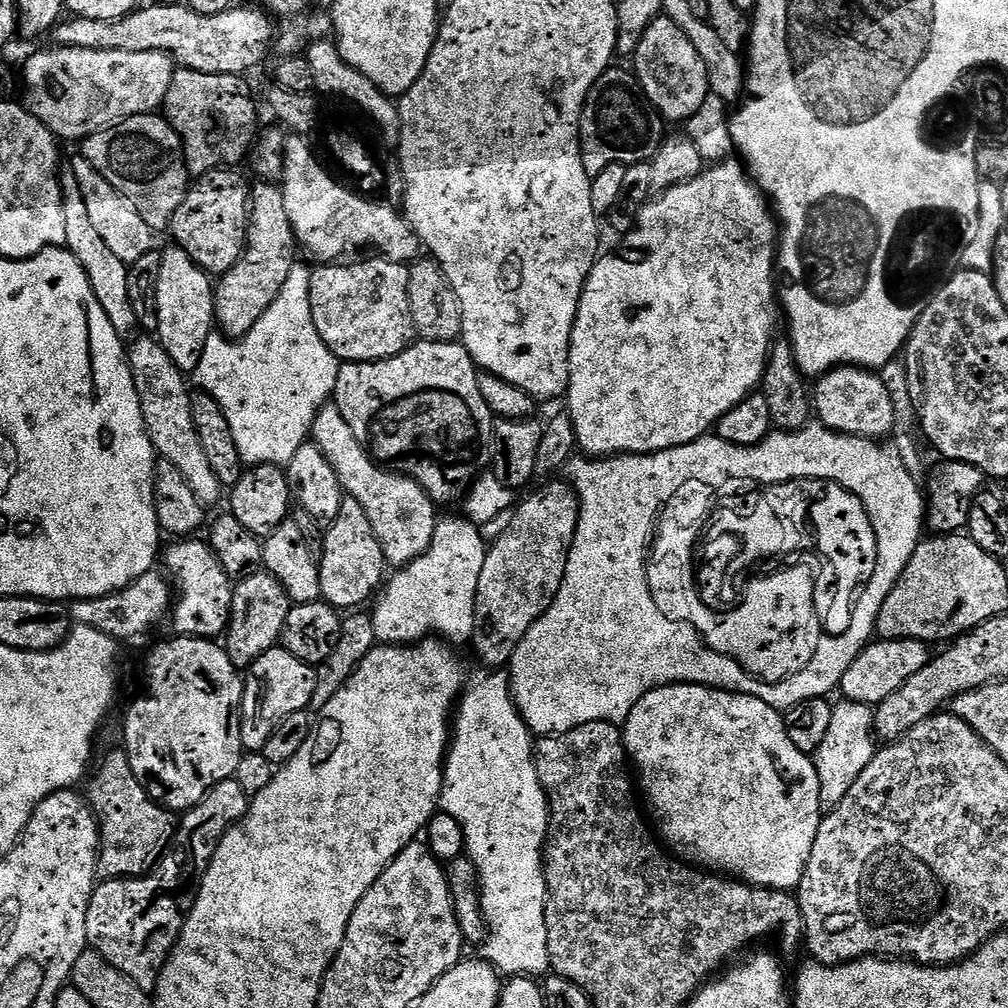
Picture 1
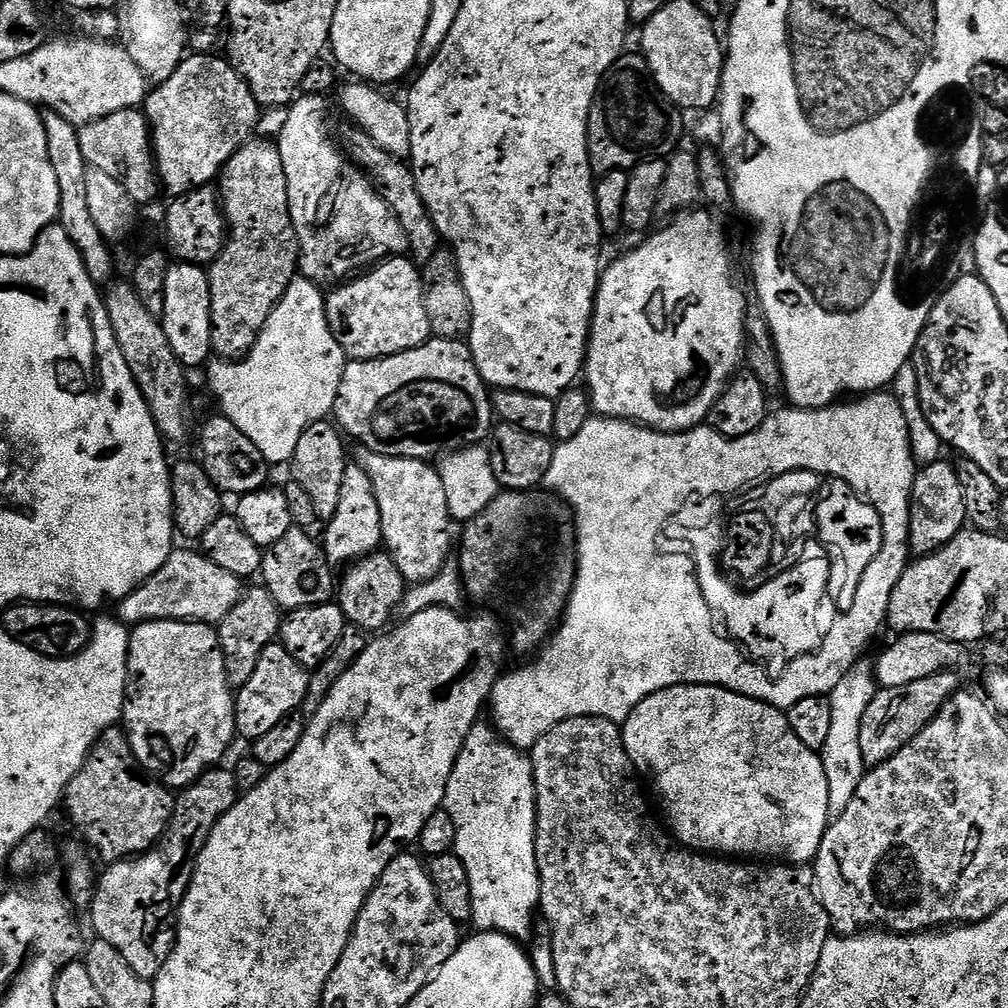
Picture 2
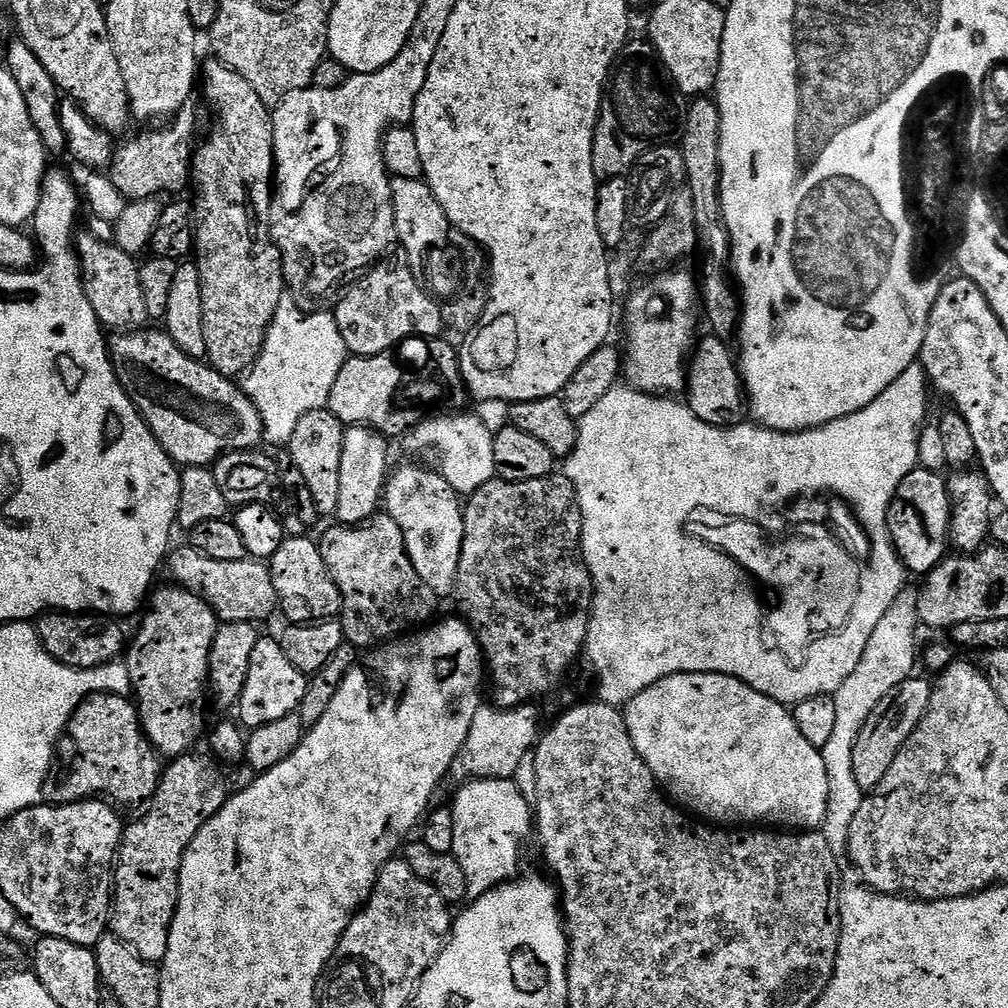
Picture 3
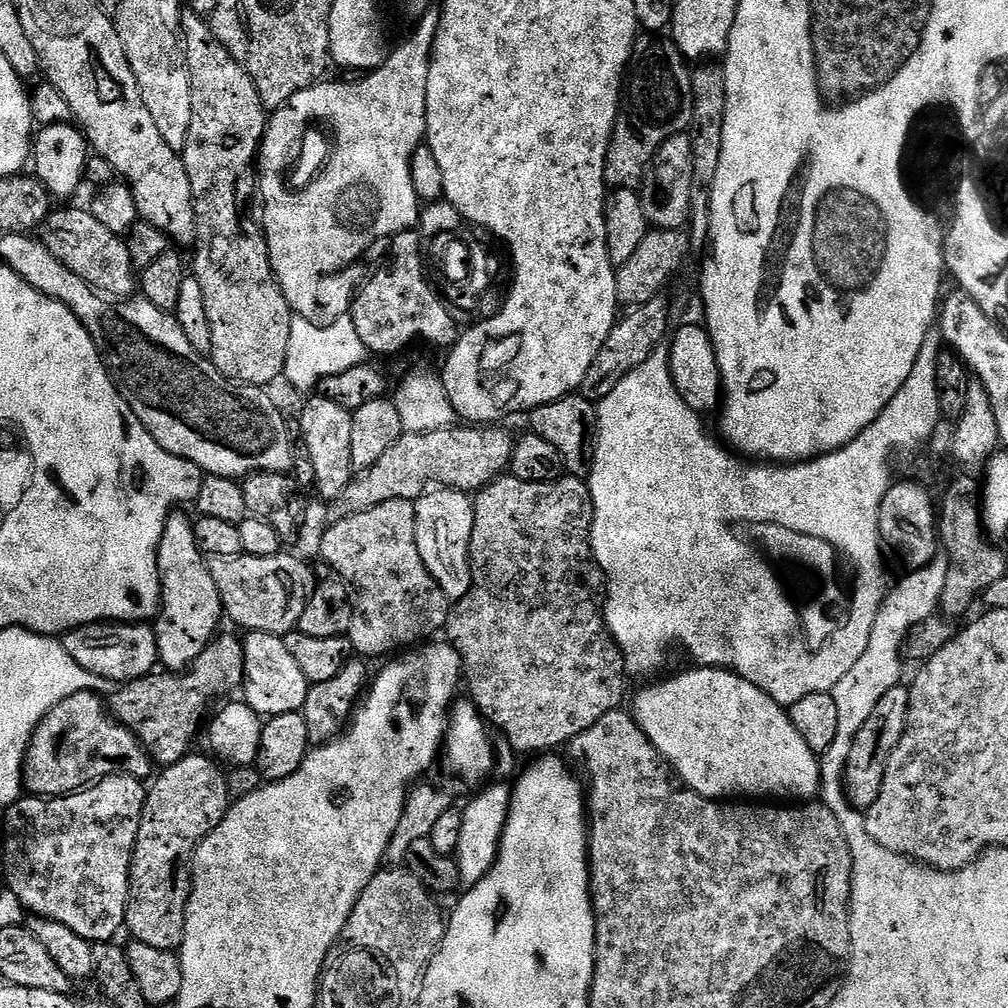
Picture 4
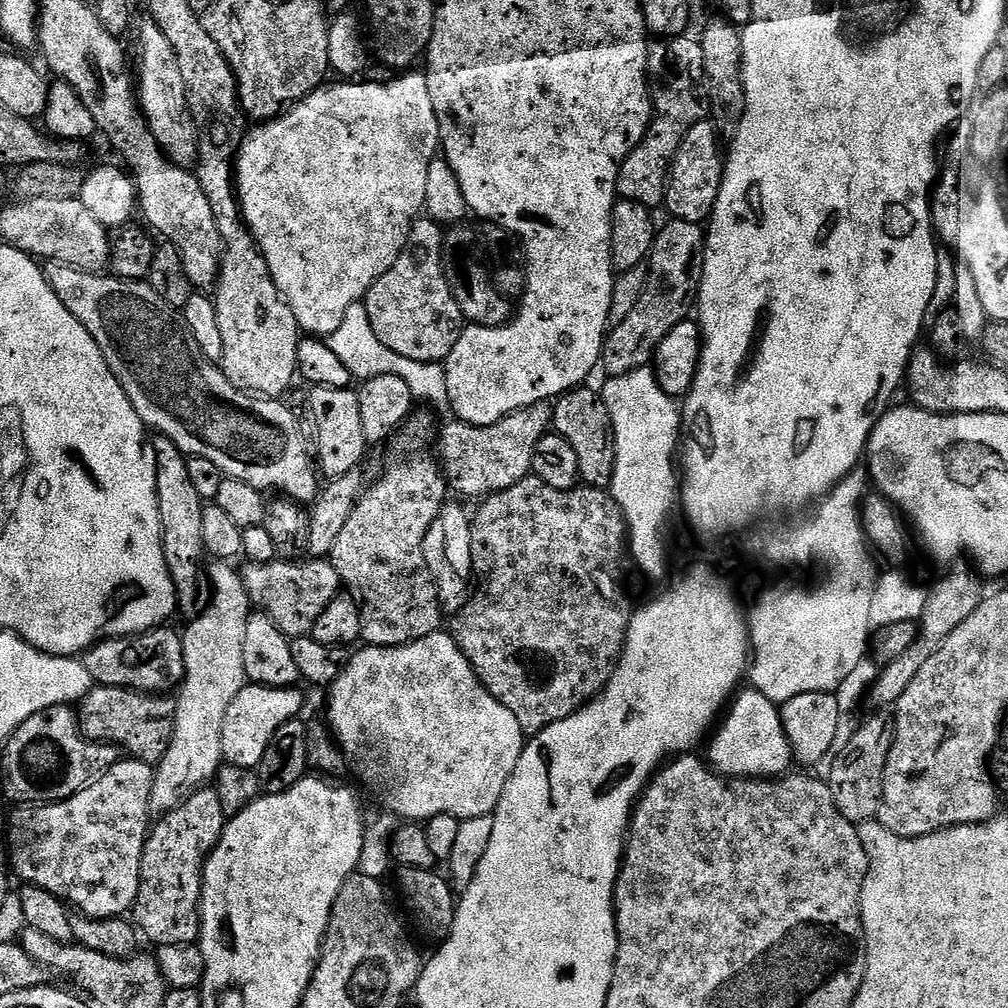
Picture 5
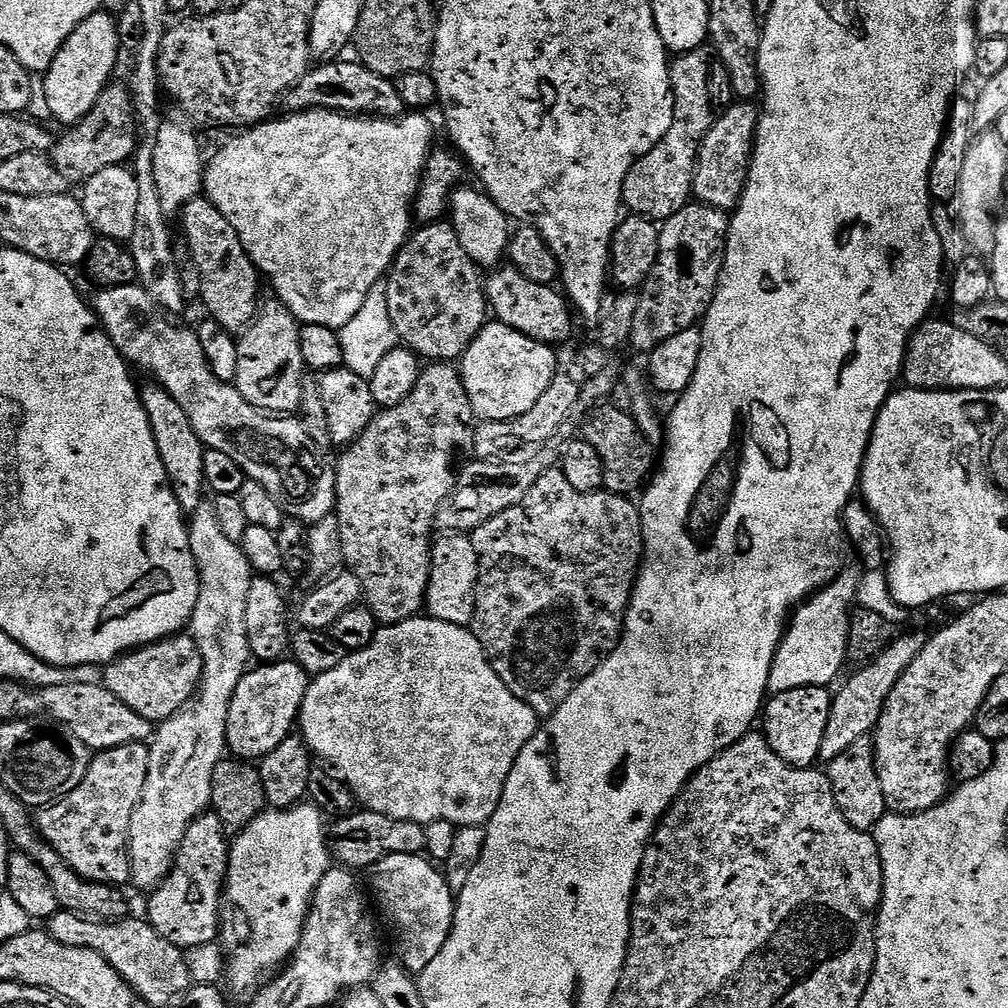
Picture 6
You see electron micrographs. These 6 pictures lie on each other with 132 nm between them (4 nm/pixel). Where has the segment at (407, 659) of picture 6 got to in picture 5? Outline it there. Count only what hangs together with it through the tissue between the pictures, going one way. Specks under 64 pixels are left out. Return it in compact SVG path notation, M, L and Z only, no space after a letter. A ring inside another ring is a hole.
M444 630L430 634L426 638L418 638L414 642L409 644L403 644L402 646L394 646L393 648L374 648L371 646L361 647L361 652L356 652L345 663L344 667L340 669L340 677L337 678L334 683L327 689L328 692L328 717L326 717L326 723L336 738L337 744L340 745L340 751L344 753L345 761L356 771L358 779L364 783L364 788L381 804L385 813L391 814L393 817L399 818L404 822L426 822L430 818L434 818L438 814L450 814L455 816L457 820L469 820L470 818L482 818L483 816L491 816L495 812L498 806L498 798L502 798L502 790L506 790L506 782L510 782L510 774L514 774L514 766L518 766L518 758L524 753L524 745L526 743L526 733L524 728L518 722L518 718L514 718L514 714L510 714L510 710L506 710L506 706L502 706L502 702L498 702L491 696L487 690L480 685L480 679L474 674L474 670L470 666L470 662L464 657L460 648L454 642L452 636Z

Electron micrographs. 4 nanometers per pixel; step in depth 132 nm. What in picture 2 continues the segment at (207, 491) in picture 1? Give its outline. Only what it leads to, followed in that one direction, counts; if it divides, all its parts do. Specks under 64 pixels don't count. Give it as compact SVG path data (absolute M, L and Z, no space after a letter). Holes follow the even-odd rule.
M131 282L115 284L107 289L109 292L104 296L104 305L110 318L110 326L114 330L114 338L118 338L122 358L126 358L130 374L134 374L146 398L161 437L168 442L184 440L188 436L188 384L184 381L186 369L178 362L174 350L170 350L163 323L154 314L150 314L135 286Z

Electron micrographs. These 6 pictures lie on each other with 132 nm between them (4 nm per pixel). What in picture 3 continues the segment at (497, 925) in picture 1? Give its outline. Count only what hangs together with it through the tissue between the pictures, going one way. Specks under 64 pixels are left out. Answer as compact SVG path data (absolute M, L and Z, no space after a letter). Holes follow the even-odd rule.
M515 779L469 780L461 783L456 801L450 804L454 818L454 846L451 855L456 857L462 874L466 874L469 897L486 895L500 884L517 879L520 868L520 851L524 839L534 828L534 808L520 793Z

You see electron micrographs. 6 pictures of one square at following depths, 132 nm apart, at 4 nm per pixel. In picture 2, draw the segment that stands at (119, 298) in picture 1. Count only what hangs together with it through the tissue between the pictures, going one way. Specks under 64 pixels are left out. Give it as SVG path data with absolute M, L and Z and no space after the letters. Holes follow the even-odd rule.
M51 110L45 111L43 118L46 150L50 150L50 166L54 166L54 178L58 178L58 202L60 203L58 222L64 228L64 233L70 234L69 241L78 250L80 260L86 266L86 274L90 274L90 278L98 286L107 285L113 279L111 278L112 252L108 249L111 248L109 241L104 239L102 230L98 230L98 225L90 215L90 194L86 191L88 163L86 158L82 158L77 125L66 122L66 118Z

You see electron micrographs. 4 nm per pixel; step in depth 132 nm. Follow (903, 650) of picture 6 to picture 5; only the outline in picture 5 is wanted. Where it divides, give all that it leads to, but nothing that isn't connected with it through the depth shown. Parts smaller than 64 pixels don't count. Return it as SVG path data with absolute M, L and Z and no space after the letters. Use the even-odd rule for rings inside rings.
M956 568L953 572L946 573L936 585L928 588L926 610L922 610L920 615L914 646L910 646L906 654L894 658L894 662L883 665L879 669L876 681L872 684L870 700L876 703L877 709L888 710L896 705L898 698L906 694L906 686L914 682L918 670L922 670L923 664L932 655L938 654L938 646L942 646L942 642L946 642L946 638L950 638L950 634L954 634L954 630L958 630L958 626L962 626L962 622L966 622L966 618L970 618L974 610L978 610L982 591L980 592L979 582L972 577L973 569L968 568Z

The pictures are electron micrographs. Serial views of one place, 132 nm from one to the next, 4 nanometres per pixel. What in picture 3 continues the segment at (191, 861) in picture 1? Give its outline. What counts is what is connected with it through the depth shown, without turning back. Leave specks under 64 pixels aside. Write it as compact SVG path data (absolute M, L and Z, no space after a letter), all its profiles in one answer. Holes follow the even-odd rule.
M196 755L177 756L169 768L167 765L163 769L155 797L143 813L145 816L125 827L116 858L111 931L143 960L155 965L166 958L170 926L180 897L182 858L198 830L222 810L230 795L225 773L220 773L221 765L207 755Z

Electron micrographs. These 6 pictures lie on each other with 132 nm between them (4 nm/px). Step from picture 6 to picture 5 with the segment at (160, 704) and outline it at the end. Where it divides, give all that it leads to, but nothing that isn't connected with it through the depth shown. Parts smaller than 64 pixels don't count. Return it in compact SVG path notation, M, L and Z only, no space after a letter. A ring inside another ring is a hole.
M161 626L152 629L151 632L140 632L137 636L118 636L115 640L101 640L99 644L89 648L87 652L83 653L82 662L86 666L86 670L90 674L90 678L100 686L114 686L115 688L131 688L133 692L143 692L145 694L168 694L183 681L184 679L184 642L179 631L168 628L172 626Z

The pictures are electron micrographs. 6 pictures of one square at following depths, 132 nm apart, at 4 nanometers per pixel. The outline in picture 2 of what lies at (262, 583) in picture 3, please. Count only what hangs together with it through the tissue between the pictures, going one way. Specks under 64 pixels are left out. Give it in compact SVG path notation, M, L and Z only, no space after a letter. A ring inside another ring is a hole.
M177 547L145 584L119 601L118 616L129 626L146 620L197 620L200 624L216 626L226 618L226 614L230 614L230 610L234 610L245 592L245 585L234 574L218 570L218 566L199 551Z

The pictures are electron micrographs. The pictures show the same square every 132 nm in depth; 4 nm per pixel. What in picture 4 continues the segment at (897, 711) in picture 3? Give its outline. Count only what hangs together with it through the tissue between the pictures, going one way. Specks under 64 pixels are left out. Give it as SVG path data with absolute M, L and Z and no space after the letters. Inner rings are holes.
M898 686L894 690L886 690L886 695L878 701L878 706L870 714L870 719L858 730L858 738L854 738L854 746L850 746L850 758L846 758L844 771L844 795L853 808L866 810L878 802L878 794L882 790L882 778L886 778L886 766L890 762L890 754L902 742L902 734L908 725L910 714L910 694L908 688Z

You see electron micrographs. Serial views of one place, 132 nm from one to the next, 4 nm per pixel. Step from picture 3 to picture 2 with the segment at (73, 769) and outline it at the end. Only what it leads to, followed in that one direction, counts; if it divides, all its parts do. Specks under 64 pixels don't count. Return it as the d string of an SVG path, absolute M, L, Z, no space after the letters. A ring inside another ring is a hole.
M113 726L107 728L96 739L96 744L89 752L82 770L78 770L70 786L66 786L62 808L63 811L68 811L69 818L84 831L85 838L92 843L91 851L97 857L100 855L105 865L110 865L118 863L119 860L126 860L130 856L140 856L159 844L165 832L168 831L168 824L176 809L176 801L169 789L165 788L159 780L152 779L140 767L140 763L134 758L123 727Z

